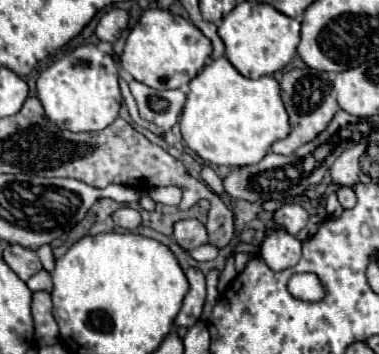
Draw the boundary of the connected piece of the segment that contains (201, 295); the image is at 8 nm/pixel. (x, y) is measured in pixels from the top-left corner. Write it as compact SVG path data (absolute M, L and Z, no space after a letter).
M188 269L186 277L190 281L190 291L184 297L184 305L182 305L174 325L192 327L200 319L200 313L202 313L202 307L204 307L206 279L204 279L204 273L200 269Z

